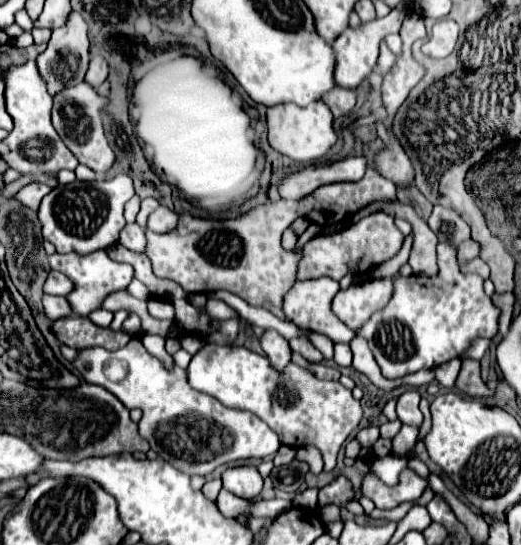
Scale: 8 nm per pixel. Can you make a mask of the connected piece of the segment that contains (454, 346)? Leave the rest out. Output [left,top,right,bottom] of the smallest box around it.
[359,243,499,379]

